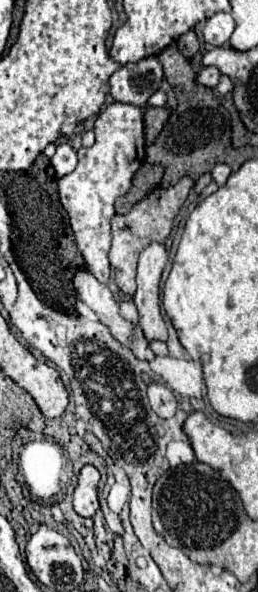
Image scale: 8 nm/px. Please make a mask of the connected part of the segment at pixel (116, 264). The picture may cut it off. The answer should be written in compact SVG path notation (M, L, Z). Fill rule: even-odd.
M185 176L177 184L173 184L169 188L161 188L159 186L147 198L143 198L141 202L137 202L127 214L115 214L111 218L113 246L111 246L111 252L109 252L109 260L111 260L111 268L115 272L117 286L127 296L133 296L135 294L135 270L137 270L137 256L139 256L139 252L147 244L151 244L151 242L165 242L165 238L171 232L173 220L175 220L177 212L181 210L181 206L185 204L185 198L187 198L189 190L193 188L193 184L195 182Z

